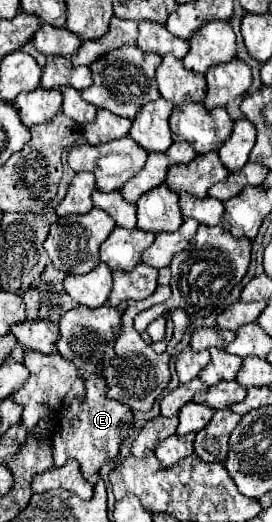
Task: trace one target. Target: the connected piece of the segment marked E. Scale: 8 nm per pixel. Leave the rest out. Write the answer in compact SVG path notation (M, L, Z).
M91 375L85 381L85 397L73 399L71 407L65 409L59 429L53 433L53 459L55 465L61 467L67 459L77 459L81 465L81 473L85 479L91 479L99 473L103 463L115 459L119 453L119 445L129 437L133 429L133 413L127 405L105 397L105 381L103 377Z

